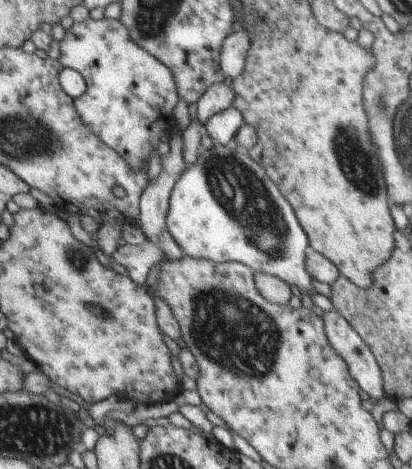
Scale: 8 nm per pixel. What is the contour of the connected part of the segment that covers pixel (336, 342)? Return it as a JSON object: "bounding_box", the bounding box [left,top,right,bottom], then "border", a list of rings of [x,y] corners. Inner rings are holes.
{"bounding_box":[321,310,387,400],"border":[[[336,310],[323,311],[321,318],[324,320],[325,335],[330,347],[345,359],[349,366],[349,374],[357,380],[362,391],[372,400],[387,397],[380,377],[380,364],[365,340]]]}

